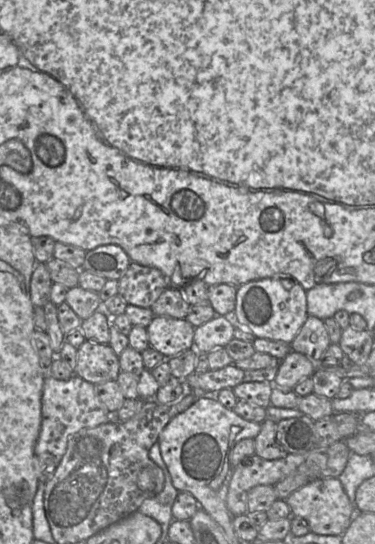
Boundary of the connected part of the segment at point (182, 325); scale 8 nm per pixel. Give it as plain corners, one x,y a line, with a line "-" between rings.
154,316
146,330
149,347
157,350
165,358
194,347
195,327
185,318

